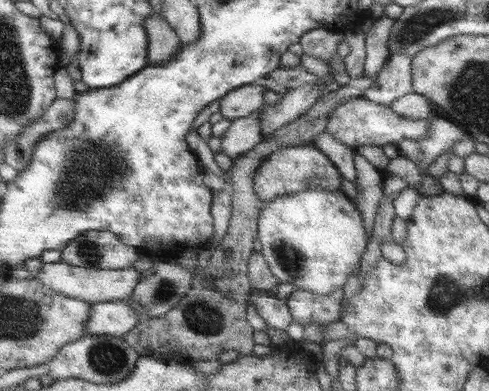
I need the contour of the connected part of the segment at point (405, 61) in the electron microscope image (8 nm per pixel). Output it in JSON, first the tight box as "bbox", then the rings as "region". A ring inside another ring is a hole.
{"bbox":[364,53,414,106],"region":[[[398,53],[391,56],[364,97],[375,103],[392,106],[398,99],[413,91],[414,57],[408,53]]]}

